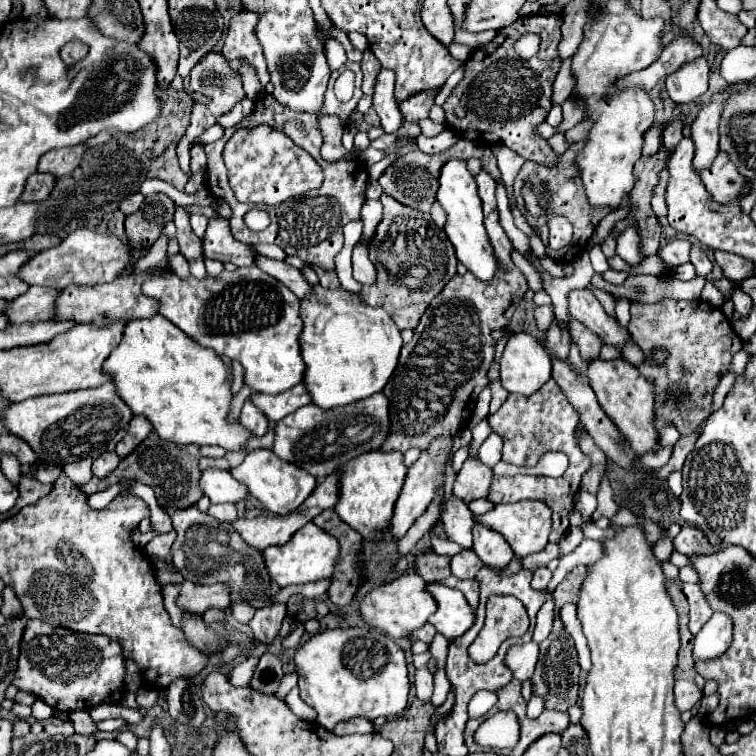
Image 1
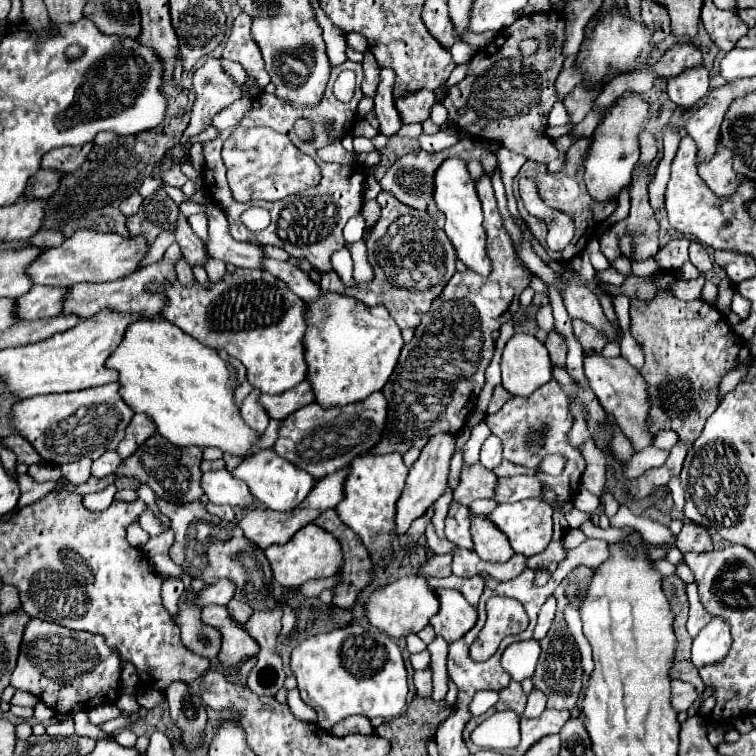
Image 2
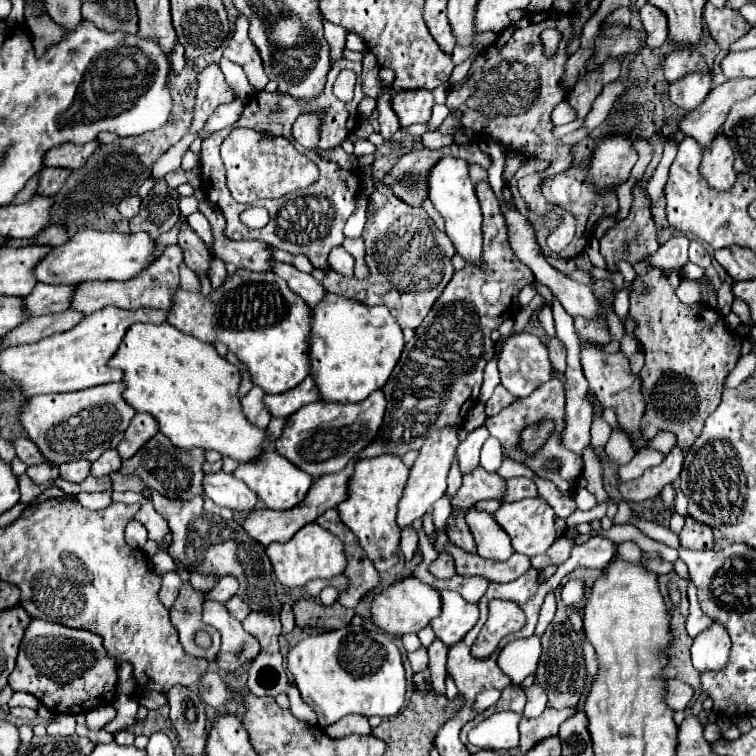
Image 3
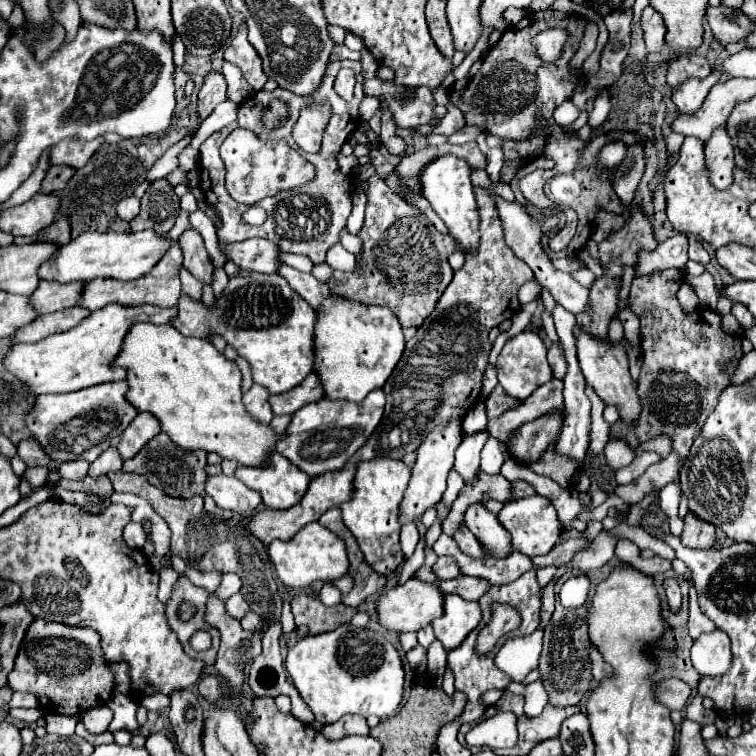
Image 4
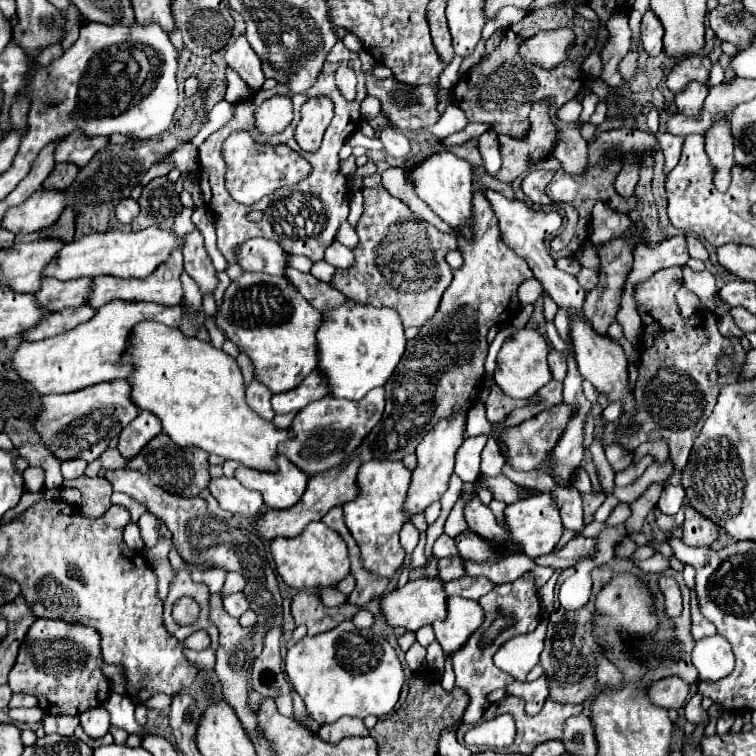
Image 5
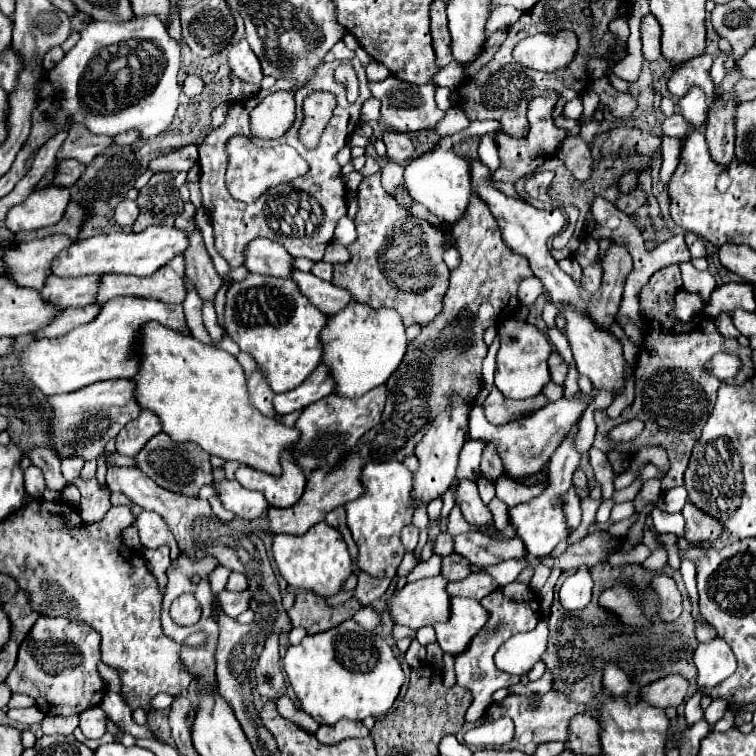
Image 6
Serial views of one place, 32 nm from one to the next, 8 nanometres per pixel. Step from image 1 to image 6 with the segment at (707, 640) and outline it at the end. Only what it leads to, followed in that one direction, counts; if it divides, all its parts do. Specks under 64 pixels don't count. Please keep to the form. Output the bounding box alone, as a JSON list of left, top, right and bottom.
[692,636,736,692]

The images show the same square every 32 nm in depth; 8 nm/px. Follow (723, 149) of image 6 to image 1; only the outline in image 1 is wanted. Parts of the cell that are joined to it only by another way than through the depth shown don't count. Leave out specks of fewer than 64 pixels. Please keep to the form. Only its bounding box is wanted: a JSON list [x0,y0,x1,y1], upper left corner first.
[700,152,748,204]

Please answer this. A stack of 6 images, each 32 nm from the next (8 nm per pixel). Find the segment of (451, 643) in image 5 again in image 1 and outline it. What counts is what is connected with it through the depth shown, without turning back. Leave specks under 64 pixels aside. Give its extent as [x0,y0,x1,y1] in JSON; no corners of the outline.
[426,584,474,640]

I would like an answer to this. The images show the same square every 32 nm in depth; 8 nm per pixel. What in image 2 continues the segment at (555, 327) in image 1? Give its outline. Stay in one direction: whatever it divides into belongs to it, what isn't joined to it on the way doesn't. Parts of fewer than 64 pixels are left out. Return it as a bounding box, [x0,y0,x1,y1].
[544,330,568,364]

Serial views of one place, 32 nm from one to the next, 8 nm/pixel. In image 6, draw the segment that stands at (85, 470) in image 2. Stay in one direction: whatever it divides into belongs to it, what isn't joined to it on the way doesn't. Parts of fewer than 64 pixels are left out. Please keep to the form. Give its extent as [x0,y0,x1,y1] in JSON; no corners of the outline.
[62,458,84,482]

